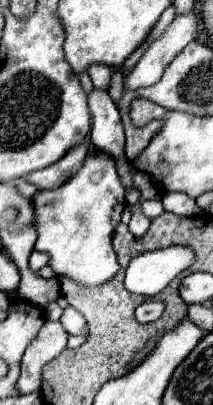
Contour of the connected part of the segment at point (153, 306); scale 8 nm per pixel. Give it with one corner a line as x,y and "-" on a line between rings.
146,300
144,304
140,304
136,308
136,320
140,324
148,324
148,322
158,320
162,316
162,312
164,312
164,302
160,302
160,300

